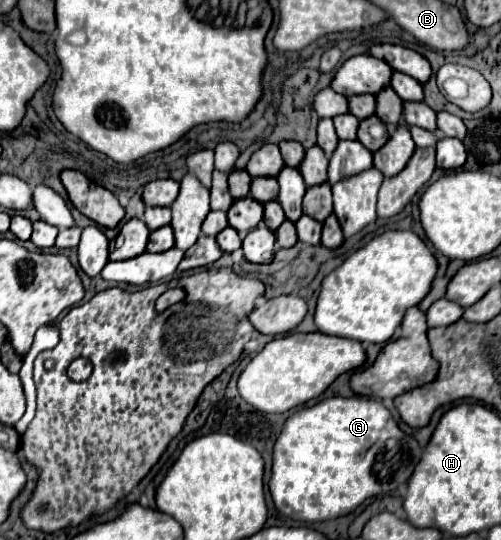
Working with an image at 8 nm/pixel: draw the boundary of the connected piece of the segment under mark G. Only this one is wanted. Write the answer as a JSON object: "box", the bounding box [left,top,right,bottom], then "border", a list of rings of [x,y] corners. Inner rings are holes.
{"box":[269,397,421,521],"border":[[[329,397],[313,407],[303,407],[293,413],[273,447],[273,467],[269,491],[275,507],[297,521],[325,521],[353,511],[359,503],[373,495],[405,493],[405,485],[413,467],[421,457],[421,447],[413,437],[407,437],[383,407],[383,403],[365,397]]]}

